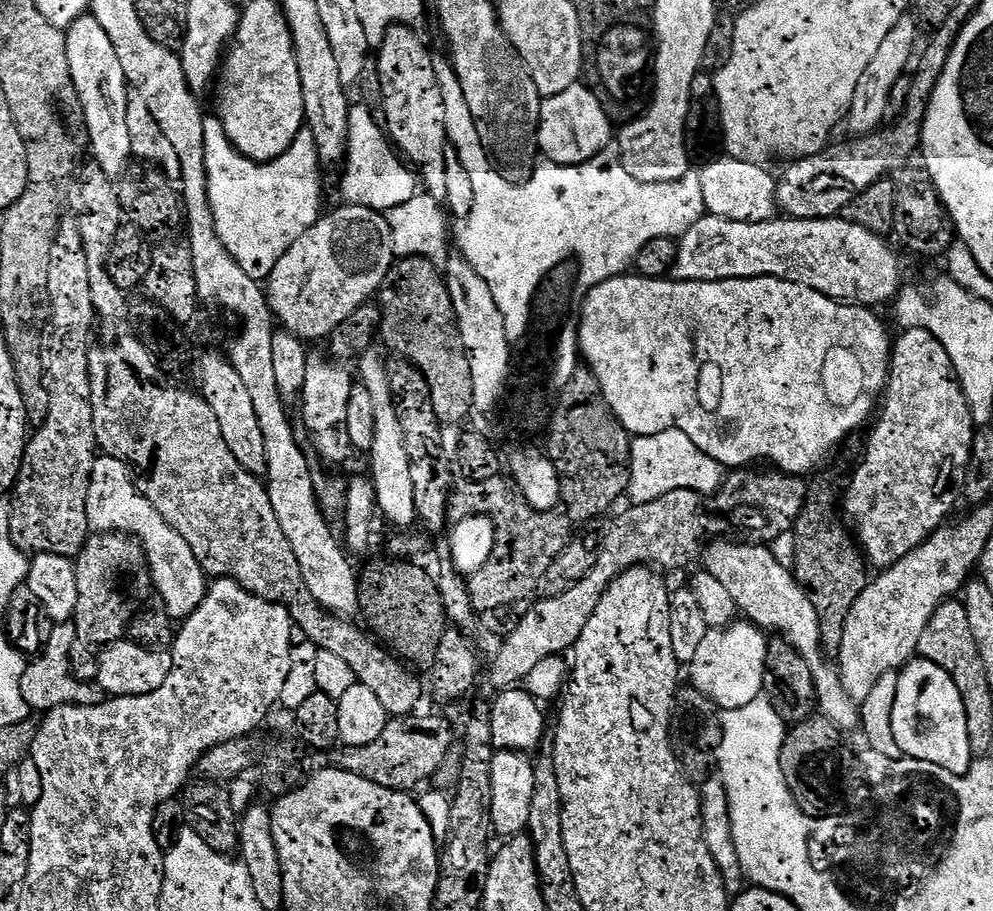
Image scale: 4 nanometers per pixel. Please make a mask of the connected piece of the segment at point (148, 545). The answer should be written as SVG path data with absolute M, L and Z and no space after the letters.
M103 454L93 459L90 471L86 476L86 487L82 492L82 509L84 519L93 533L114 532L123 534L136 542L143 551L150 573L150 584L160 591L159 599L163 608L172 618L186 618L202 602L206 591L206 577L190 546L164 519L146 502L141 492L132 485L128 468L113 456Z

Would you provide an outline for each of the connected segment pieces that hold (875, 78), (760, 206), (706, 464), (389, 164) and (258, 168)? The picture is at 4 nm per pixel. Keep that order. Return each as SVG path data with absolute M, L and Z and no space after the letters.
M905 14L896 23L894 30L886 34L874 58L870 58L870 66L862 70L862 78L858 78L858 86L854 86L854 96L850 98L850 106L846 113L846 125L848 124L849 130L852 131L849 133L853 137L869 136L884 124L884 111L888 105L890 92L896 81L909 71L913 63L914 53L917 51L916 34L918 35L917 17Z
M727 154L721 157L721 160L712 160L705 168L699 169L705 213L734 222L750 222L751 224L765 224L768 220L777 219L777 177L771 176L767 172L769 169L763 164L742 162Z
M671 428L653 436L638 436L630 444L630 463L627 465L628 487L626 496L632 504L654 502L670 490L690 490L701 494L719 491L726 475L723 464L698 450L682 430Z
M355 103L348 113L348 146L346 178L342 184L342 200L379 212L397 208L415 199L418 180L415 173L399 158L383 127L376 124L373 111L363 103Z
M208 116L203 122L203 146L207 194L218 238L239 268L253 281L267 281L282 255L317 223L322 214L322 165L317 158L314 138L303 131L296 136L286 154L259 164L233 147L219 117Z

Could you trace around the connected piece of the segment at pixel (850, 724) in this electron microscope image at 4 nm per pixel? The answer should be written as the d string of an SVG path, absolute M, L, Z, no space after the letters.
M716 542L710 545L704 554L703 569L723 585L737 609L742 614L744 612L746 614L744 616L754 626L778 633L776 635L803 660L812 678L814 700L818 705L819 715L841 730L859 729L861 709L844 692L835 667L821 652L816 612L808 596L792 575L791 569L780 564L773 566L774 562L770 559L769 552L764 549L767 547L730 542Z

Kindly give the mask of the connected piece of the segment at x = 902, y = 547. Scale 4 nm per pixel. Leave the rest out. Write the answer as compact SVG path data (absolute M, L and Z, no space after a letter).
M912 326L909 329L909 332L895 337L888 382L879 409L880 421L871 425L872 433L868 436L864 457L856 473L849 478L848 489L844 492L844 512L852 523L851 531L858 544L860 539L859 547L867 563L876 570L887 569L894 561L892 556L880 556L880 548L895 554L913 551L945 523L944 515L952 508L952 496L948 493L952 479L955 476L957 479L958 474L968 467L968 456L972 452L974 422L944 348L924 328Z

